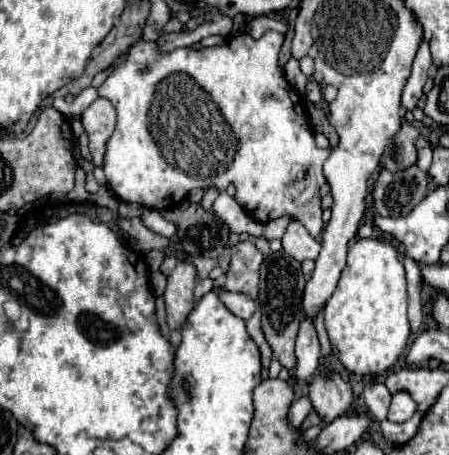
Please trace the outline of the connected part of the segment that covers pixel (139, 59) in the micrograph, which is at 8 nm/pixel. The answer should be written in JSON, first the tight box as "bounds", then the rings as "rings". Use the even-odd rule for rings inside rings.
{"bounds":[99,30,329,236],"rings":[[[269,30],[259,40],[243,32],[241,36],[227,36],[223,46],[199,50],[179,48],[169,54],[159,54],[156,42],[140,40],[131,47],[125,62],[115,66],[113,74],[99,86],[99,96],[111,100],[117,110],[117,126],[105,144],[103,160],[107,184],[113,194],[123,202],[165,210],[181,204],[195,188],[215,186],[223,192],[233,184],[239,206],[257,222],[269,222],[291,214],[311,236],[319,236],[323,228],[319,186],[325,184],[321,166],[329,150],[315,146],[305,114],[305,100],[289,86],[279,68],[277,56],[281,44],[283,34]],[[259,178],[271,178],[271,186],[255,186]]]}

